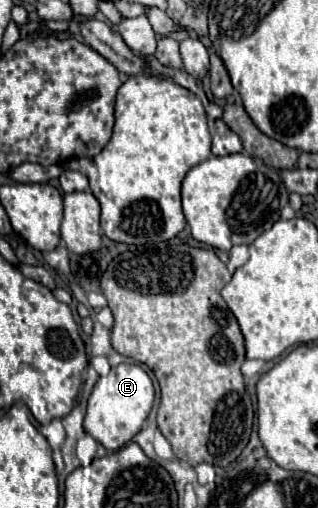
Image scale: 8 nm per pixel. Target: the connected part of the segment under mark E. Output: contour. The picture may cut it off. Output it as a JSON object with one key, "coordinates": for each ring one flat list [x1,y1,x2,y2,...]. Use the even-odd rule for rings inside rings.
{"coordinates":[[121,363,113,367,109,375,99,377,99,381,95,383,89,403,87,403,83,427,105,449,117,451,141,431,153,407,153,399,155,399,155,391,153,391,153,383,149,375,135,363]]}

